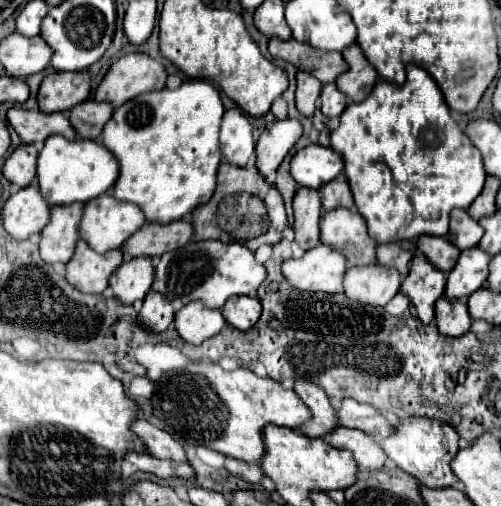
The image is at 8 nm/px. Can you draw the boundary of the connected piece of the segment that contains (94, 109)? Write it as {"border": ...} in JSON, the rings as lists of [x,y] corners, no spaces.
{"border":[[[85,100],[71,108],[71,124],[77,130],[79,136],[99,140],[103,126],[109,122],[113,116],[113,106],[109,102],[95,102],[95,100]]]}

